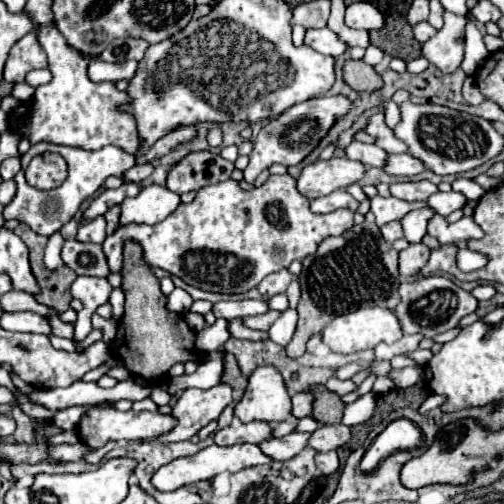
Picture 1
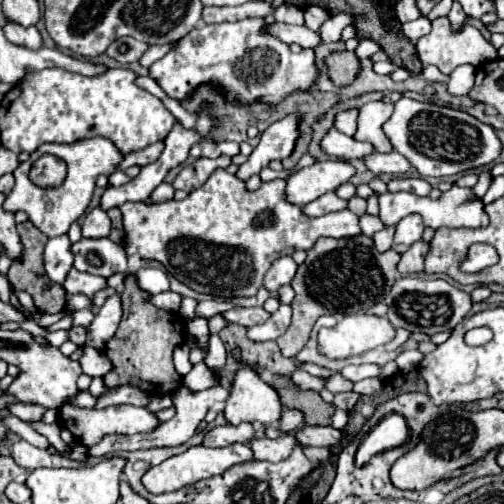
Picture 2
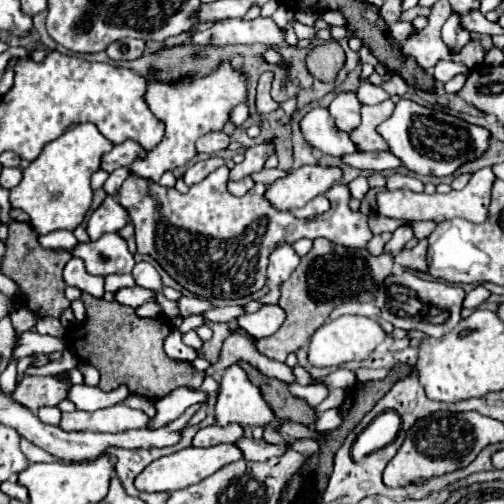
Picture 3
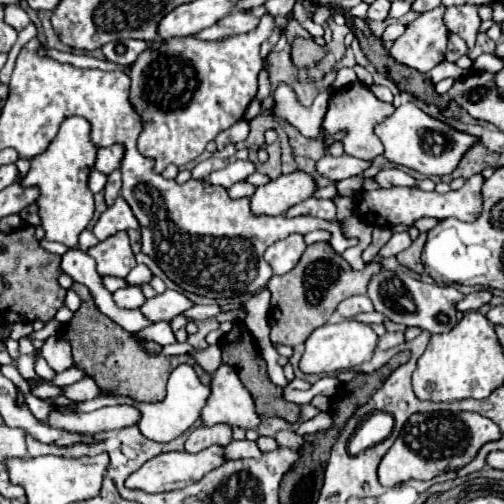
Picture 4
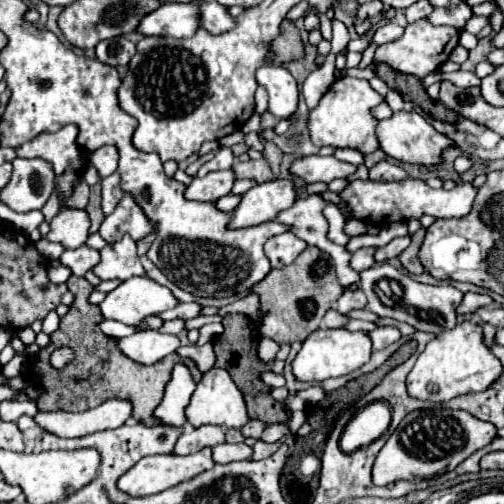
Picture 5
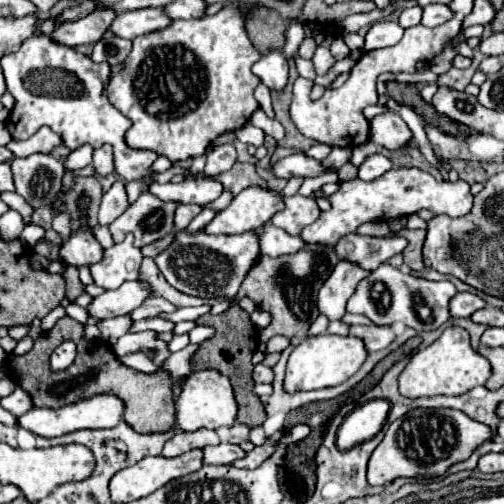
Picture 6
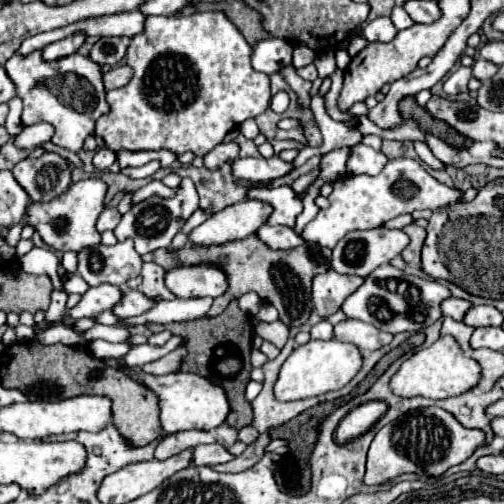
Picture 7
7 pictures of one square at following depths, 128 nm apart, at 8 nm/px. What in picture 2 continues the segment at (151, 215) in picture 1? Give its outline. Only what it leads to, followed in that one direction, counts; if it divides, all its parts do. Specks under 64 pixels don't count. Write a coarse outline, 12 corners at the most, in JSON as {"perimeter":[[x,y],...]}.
{"perimeter":[[162,184],[144,200],[146,204],[164,204],[174,198],[172,184]]}

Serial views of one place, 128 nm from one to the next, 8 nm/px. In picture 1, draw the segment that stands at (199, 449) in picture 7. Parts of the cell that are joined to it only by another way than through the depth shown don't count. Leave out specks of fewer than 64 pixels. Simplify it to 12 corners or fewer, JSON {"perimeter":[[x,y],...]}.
{"perimeter":[[292,432],[260,444],[274,460],[290,460],[308,444],[308,432]]}

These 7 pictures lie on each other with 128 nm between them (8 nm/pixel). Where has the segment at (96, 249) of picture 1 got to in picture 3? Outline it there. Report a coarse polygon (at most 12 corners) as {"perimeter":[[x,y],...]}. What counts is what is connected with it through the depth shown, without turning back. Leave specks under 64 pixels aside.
{"perimeter":[[118,234],[78,244],[82,258],[98,276],[131,273],[133,254]]}

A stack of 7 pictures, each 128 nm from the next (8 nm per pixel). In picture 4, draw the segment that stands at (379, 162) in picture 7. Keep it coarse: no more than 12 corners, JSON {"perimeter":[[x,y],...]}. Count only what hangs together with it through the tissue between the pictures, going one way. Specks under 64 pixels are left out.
{"perimeter":[[386,168],[376,174],[382,188],[414,188],[416,180],[398,168]]}

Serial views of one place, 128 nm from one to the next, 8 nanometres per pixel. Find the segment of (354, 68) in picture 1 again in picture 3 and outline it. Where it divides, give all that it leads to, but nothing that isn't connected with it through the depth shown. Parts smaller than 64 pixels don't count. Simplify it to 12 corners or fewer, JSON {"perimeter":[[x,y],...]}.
{"perimeter":[[334,40],[316,46],[306,60],[310,74],[334,82],[346,54]]}

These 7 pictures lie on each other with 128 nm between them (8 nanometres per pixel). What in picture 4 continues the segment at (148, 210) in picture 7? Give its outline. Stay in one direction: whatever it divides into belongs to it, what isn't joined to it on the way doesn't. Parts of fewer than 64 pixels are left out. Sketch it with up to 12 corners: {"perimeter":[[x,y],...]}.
{"perimeter":[[118,196],[100,214],[92,232],[106,240],[120,230],[138,228],[126,200]]}

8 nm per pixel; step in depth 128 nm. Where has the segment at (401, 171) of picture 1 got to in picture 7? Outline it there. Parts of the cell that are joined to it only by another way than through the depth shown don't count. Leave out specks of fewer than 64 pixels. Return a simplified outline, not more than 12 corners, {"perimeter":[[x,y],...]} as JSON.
{"perimeter":[[240,158],[232,172],[240,180],[276,180],[294,168],[272,158]]}

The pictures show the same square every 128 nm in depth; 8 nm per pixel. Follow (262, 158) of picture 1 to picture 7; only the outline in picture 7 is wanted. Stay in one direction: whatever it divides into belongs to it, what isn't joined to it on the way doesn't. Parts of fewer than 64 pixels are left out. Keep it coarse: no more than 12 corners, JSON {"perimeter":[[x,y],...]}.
{"perimeter":[[152,180],[134,192],[134,204],[150,196],[172,198],[178,188]]}

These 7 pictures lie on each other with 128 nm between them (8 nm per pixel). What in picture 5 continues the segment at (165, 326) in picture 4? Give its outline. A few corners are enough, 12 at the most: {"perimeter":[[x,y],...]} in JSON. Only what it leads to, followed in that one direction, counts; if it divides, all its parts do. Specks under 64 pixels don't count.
{"perimeter":[[104,320],[100,330],[112,338],[126,338],[138,332],[136,326]]}

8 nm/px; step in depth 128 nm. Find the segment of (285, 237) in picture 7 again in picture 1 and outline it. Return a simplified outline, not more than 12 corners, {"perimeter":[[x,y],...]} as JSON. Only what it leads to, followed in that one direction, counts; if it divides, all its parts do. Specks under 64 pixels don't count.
{"perimeter":[[288,270],[268,274],[258,290],[264,298],[286,292],[294,278]]}

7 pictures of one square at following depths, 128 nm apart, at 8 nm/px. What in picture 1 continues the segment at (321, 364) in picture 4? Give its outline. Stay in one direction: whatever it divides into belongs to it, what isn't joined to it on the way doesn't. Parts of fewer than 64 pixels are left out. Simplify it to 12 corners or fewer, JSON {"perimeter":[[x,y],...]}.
{"perimeter":[[364,306],[322,330],[334,352],[352,354],[402,338],[394,310]]}

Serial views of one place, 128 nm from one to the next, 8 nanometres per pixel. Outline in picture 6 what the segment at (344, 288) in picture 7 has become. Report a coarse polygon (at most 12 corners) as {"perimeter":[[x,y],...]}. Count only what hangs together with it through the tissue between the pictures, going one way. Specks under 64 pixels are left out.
{"perimeter":[[340,260],[318,292],[330,320],[346,314],[346,302],[370,272]]}

